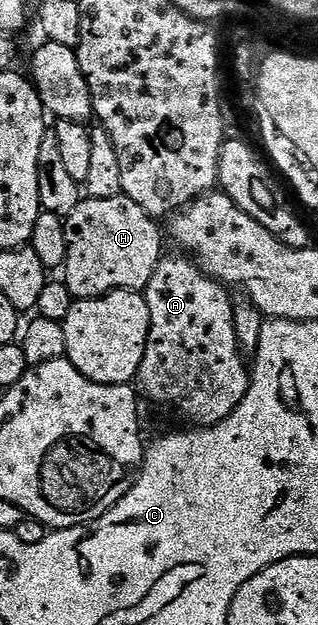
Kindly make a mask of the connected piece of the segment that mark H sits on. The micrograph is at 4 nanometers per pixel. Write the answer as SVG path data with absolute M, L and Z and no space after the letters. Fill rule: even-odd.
M123 193L116 195L112 199L90 199L85 198L76 206L74 213L70 213L64 219L64 228L66 229L66 241L68 242L68 252L66 261L62 268L62 282L68 287L73 300L77 299L96 299L99 295L109 295L111 291L138 291L143 292L148 286L150 277L154 277L154 269L160 264L162 252L160 252L160 231L156 228L157 220L144 212L142 205L134 205Z

